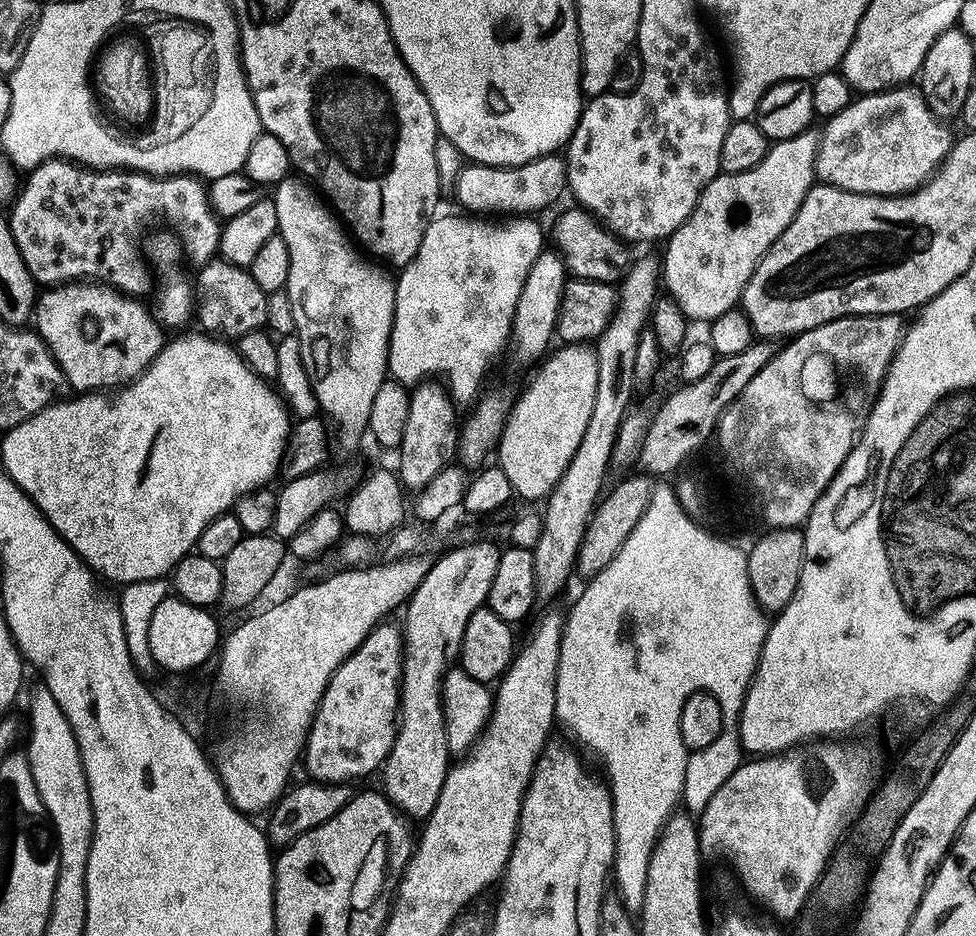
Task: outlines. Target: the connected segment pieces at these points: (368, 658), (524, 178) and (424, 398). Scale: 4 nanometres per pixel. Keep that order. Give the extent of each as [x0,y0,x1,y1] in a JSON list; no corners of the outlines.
[[302,622,404,784],[454,154,566,212],[398,386,458,490]]

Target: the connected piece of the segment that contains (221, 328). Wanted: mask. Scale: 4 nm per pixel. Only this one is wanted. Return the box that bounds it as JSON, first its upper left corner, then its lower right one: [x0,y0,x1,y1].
[194,262,269,338]

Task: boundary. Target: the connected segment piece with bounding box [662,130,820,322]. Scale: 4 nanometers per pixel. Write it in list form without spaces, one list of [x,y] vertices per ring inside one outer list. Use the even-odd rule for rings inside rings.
[[[809,130],[798,134],[789,140],[775,141],[769,147],[765,156],[754,165],[752,169],[740,173],[721,173],[711,180],[704,188],[699,201],[696,203],[695,209],[688,218],[688,222],[684,223],[682,227],[677,228],[674,235],[670,236],[665,243],[666,252],[664,260],[662,259],[662,284],[668,287],[667,295],[676,301],[676,305],[682,309],[684,315],[688,317],[689,321],[696,322],[696,320],[706,320],[706,322],[713,322],[718,319],[720,315],[726,314],[727,311],[735,309],[741,303],[744,288],[748,284],[750,277],[753,276],[754,270],[760,265],[760,259],[764,257],[768,247],[775,240],[780,237],[782,230],[786,230],[786,226],[794,218],[794,214],[800,209],[800,204],[806,198],[809,188],[814,183],[814,173],[816,171],[816,151],[820,145],[819,135],[815,131]]]

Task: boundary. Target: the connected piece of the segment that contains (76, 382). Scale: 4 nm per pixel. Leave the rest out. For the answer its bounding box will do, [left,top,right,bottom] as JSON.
[35,282,161,393]

